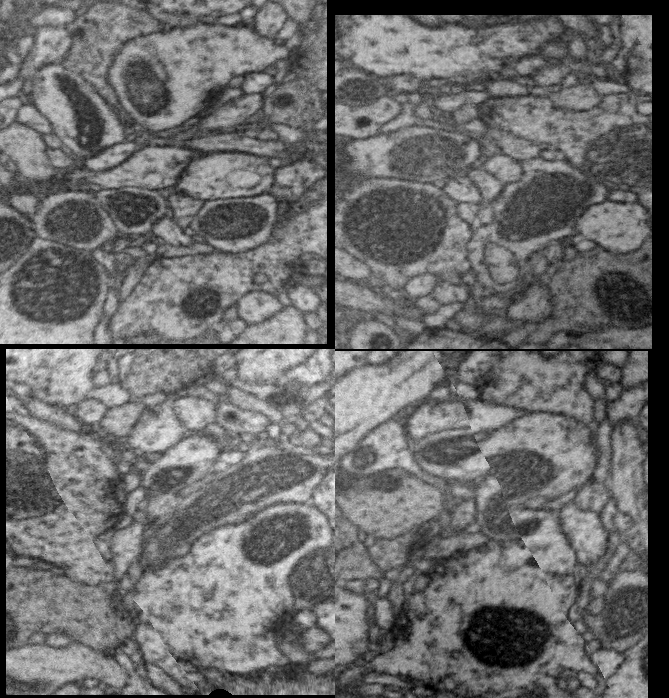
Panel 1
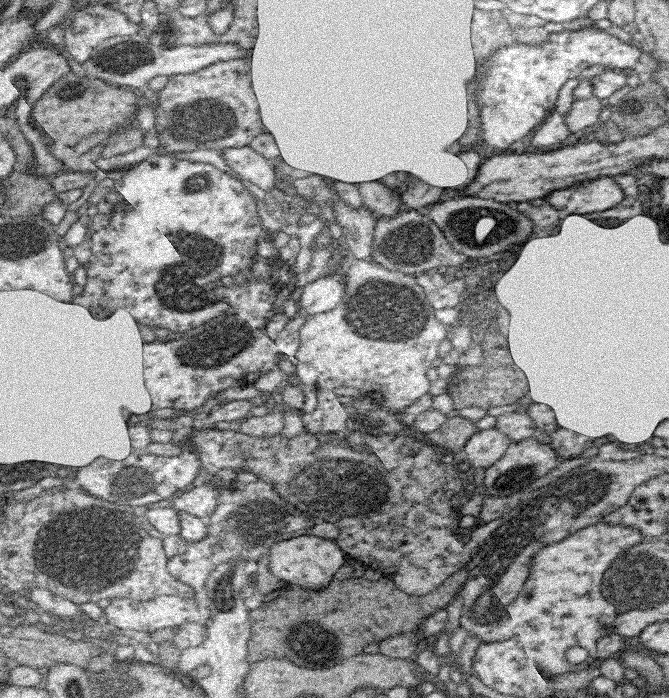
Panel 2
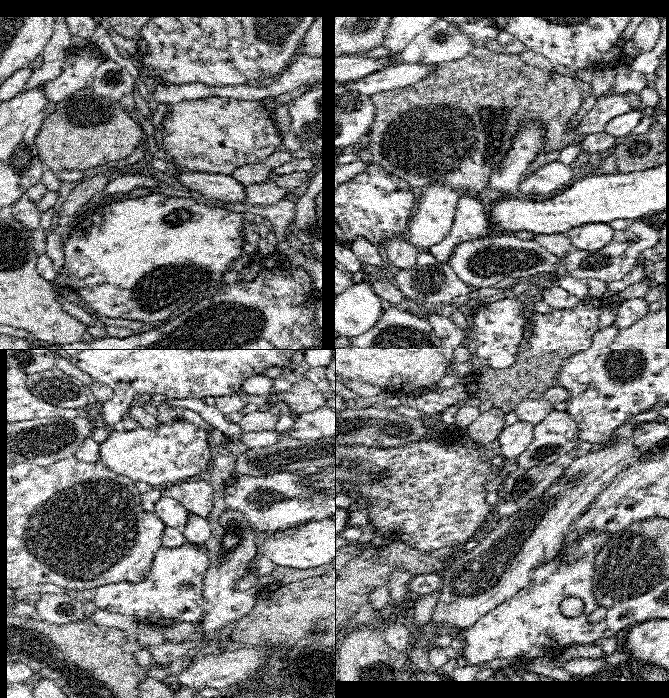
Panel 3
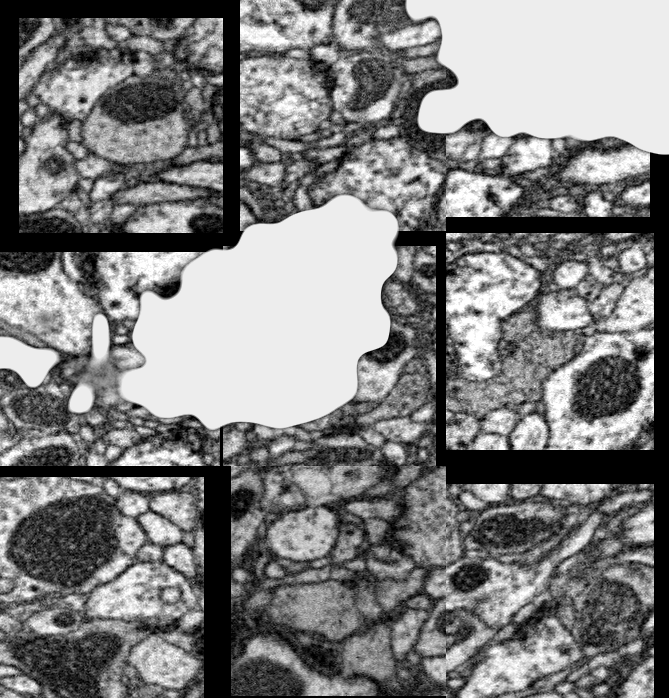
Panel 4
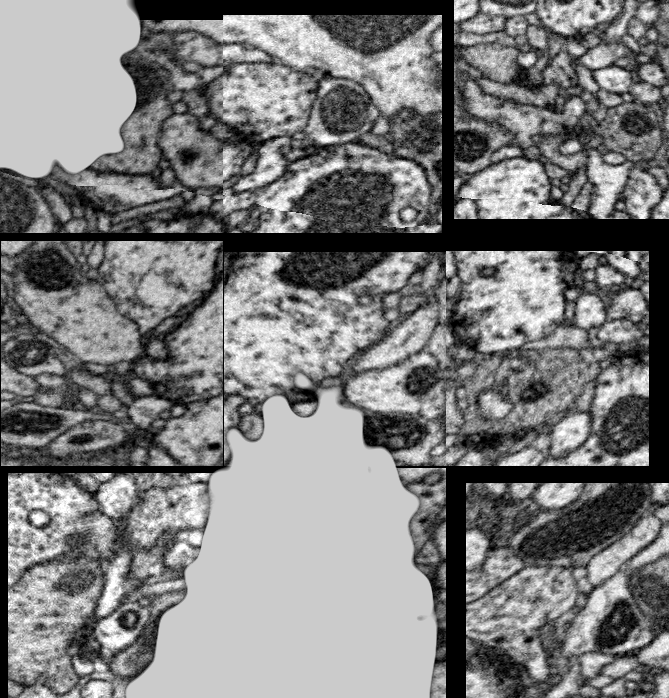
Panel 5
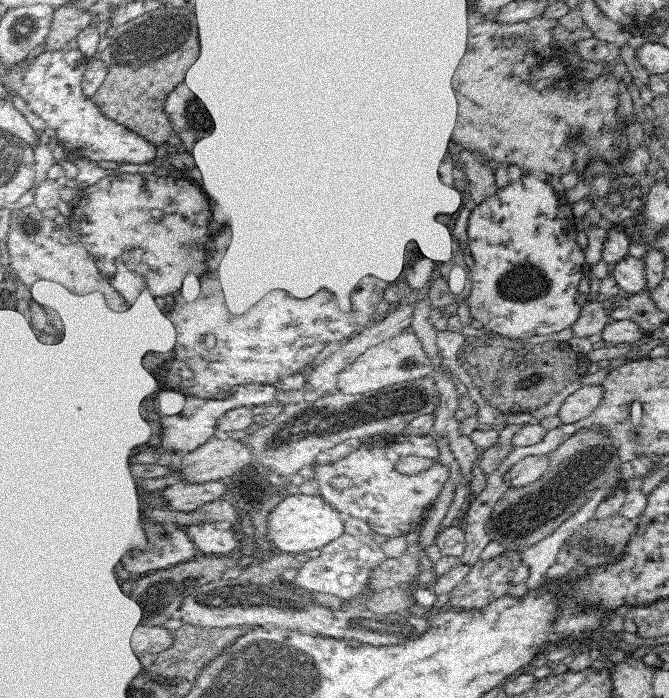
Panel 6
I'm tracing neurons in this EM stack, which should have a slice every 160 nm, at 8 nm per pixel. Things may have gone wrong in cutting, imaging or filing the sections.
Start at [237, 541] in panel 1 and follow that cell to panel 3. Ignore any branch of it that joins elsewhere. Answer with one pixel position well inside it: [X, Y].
[531, 624]

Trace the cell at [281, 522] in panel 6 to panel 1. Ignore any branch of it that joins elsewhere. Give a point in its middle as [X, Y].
[622, 227]

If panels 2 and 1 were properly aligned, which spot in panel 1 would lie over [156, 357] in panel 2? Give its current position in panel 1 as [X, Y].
[462, 29]

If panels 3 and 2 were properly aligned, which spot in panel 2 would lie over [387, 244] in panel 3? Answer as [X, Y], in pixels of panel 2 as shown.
[379, 211]

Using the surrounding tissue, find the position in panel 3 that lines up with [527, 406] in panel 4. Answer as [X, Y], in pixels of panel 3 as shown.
[551, 394]

